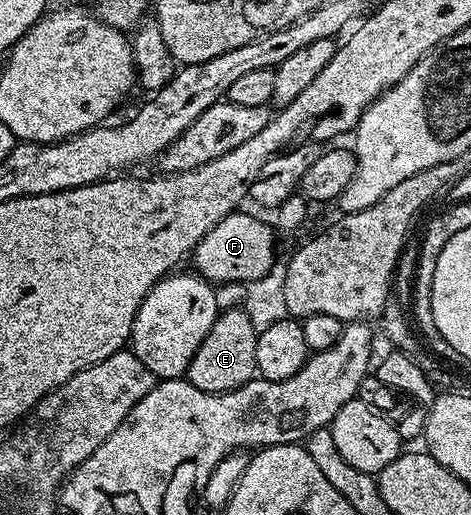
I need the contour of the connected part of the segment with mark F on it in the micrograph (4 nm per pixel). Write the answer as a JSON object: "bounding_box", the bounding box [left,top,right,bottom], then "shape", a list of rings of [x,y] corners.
{"bounding_box":[191,209,275,285],"shape":[[[238,209],[233,214],[223,217],[215,229],[211,229],[199,241],[191,252],[191,260],[196,274],[202,275],[214,285],[223,283],[249,284],[253,280],[262,279],[275,266],[273,260],[273,235],[275,231],[268,223],[256,219],[253,215],[244,215],[244,210]]]}

